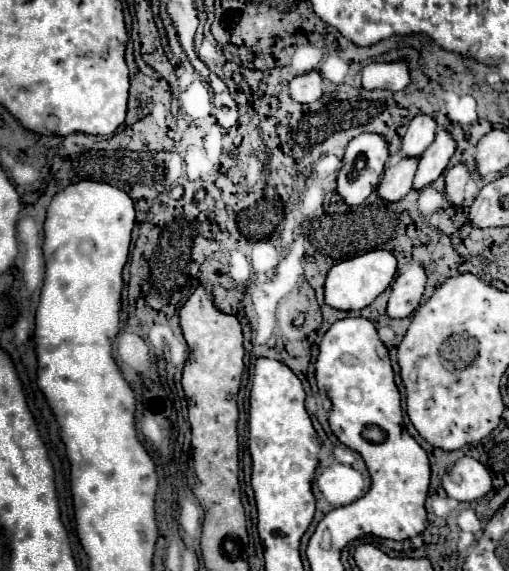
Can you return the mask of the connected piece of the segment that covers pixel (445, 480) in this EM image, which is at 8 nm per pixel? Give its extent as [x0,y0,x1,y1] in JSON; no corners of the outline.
[442,457,492,501]

